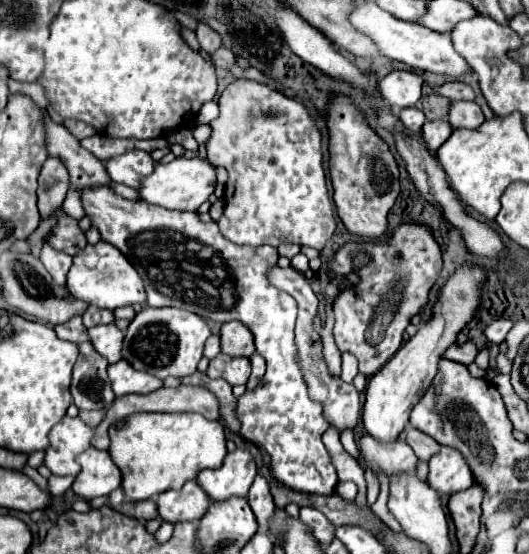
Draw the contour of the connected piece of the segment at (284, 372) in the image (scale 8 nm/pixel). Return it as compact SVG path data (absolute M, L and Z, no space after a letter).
M93 185L81 189L81 203L85 215L91 219L91 225L99 229L101 239L117 247L141 275L147 293L145 303L149 307L179 307L217 323L241 321L253 333L257 353L267 361L267 373L253 391L245 391L245 395L237 399L235 415L241 423L239 435L269 455L269 473L279 485L299 493L331 495L339 479L331 463L331 455L321 441L321 435L329 427L327 419L323 417L323 405L309 397L309 389L303 381L303 371L297 359L293 335L297 301L289 293L269 283L269 269L275 267L279 259L277 249L267 245L263 245L263 249L243 249L239 245L231 245L231 241L219 233L215 221L203 223L197 213L167 211L153 205L143 205L141 201L129 201L115 195L109 187Z

